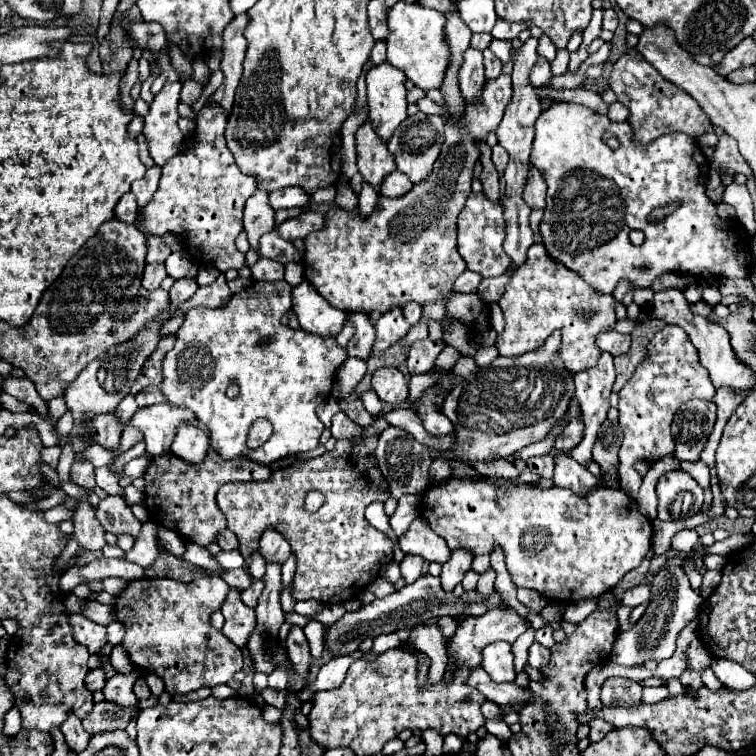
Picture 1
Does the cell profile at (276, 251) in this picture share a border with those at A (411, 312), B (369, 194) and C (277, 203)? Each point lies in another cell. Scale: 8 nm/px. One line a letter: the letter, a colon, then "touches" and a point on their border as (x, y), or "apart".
A: apart
B: apart
C: apart

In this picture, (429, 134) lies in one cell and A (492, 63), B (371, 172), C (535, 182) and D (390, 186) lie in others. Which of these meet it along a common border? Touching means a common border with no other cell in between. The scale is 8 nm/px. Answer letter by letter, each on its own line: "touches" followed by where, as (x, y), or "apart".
A: apart
B: touches (391, 155)
C: apart
D: touches (406, 175)

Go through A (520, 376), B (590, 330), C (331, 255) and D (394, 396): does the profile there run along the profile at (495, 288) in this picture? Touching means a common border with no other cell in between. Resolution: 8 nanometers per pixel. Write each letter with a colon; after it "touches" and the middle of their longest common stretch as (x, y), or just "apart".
A: apart
B: touches (504, 290)
C: touches (481, 298)
D: apart

